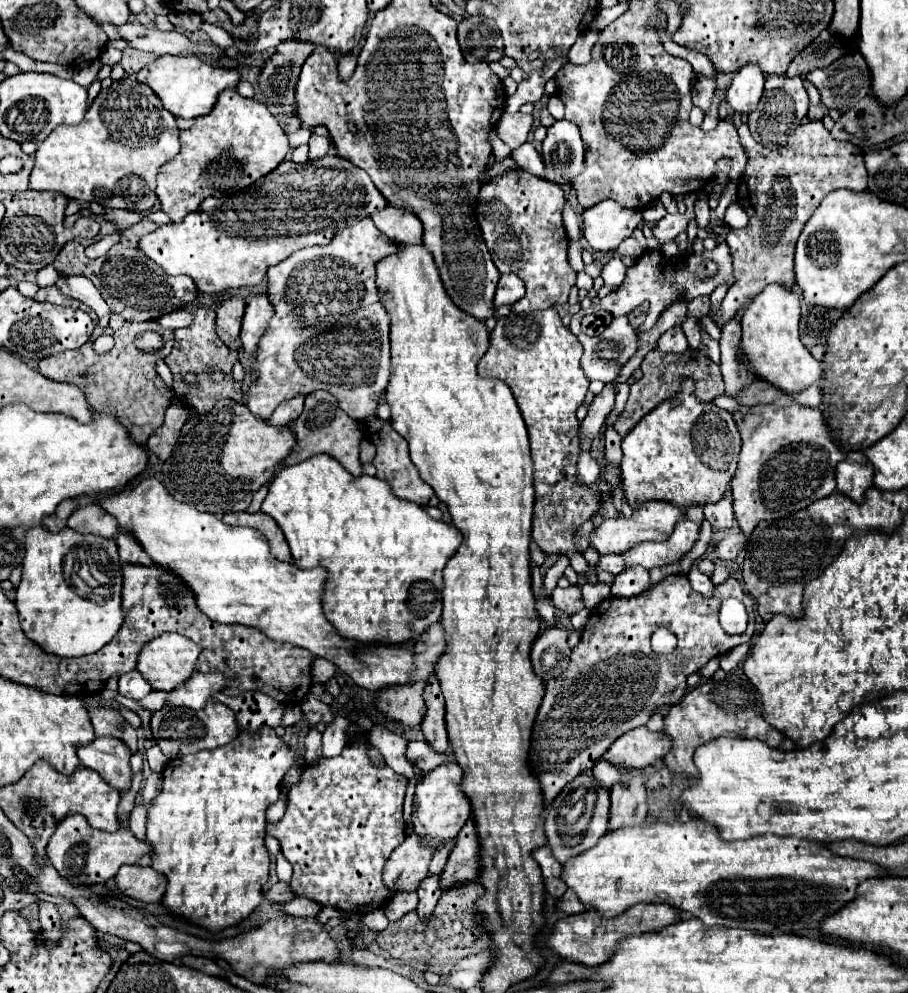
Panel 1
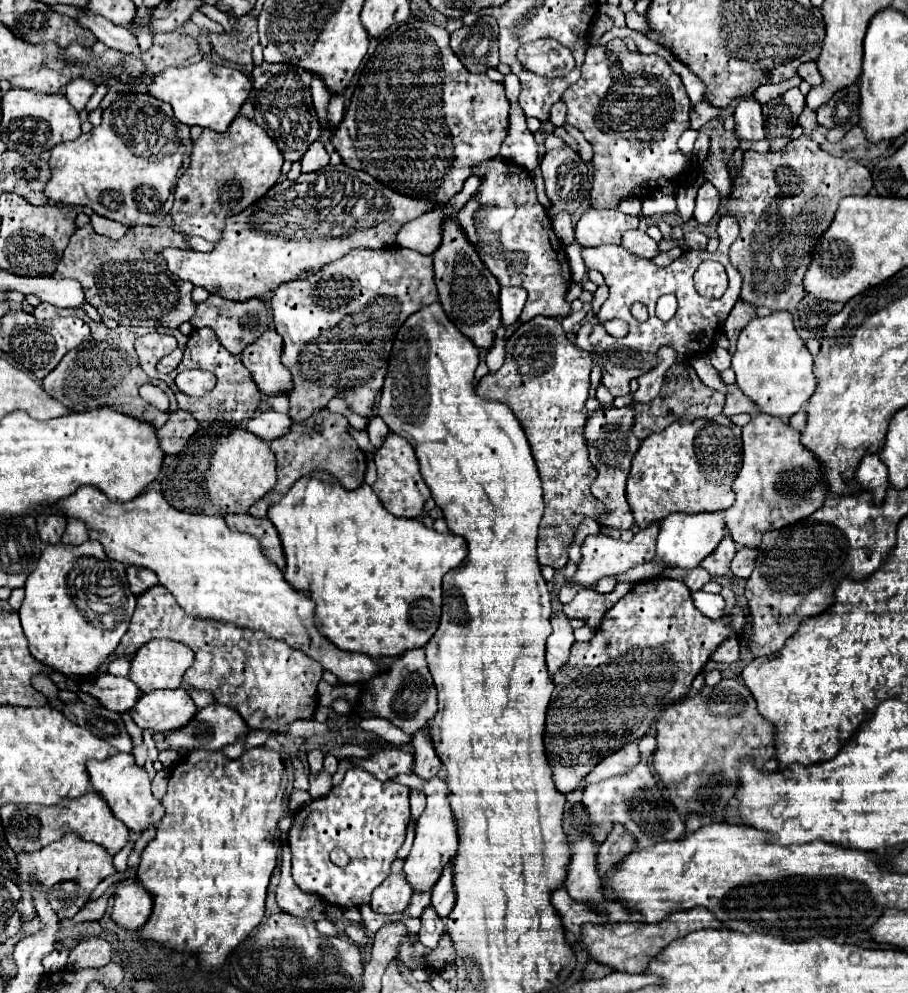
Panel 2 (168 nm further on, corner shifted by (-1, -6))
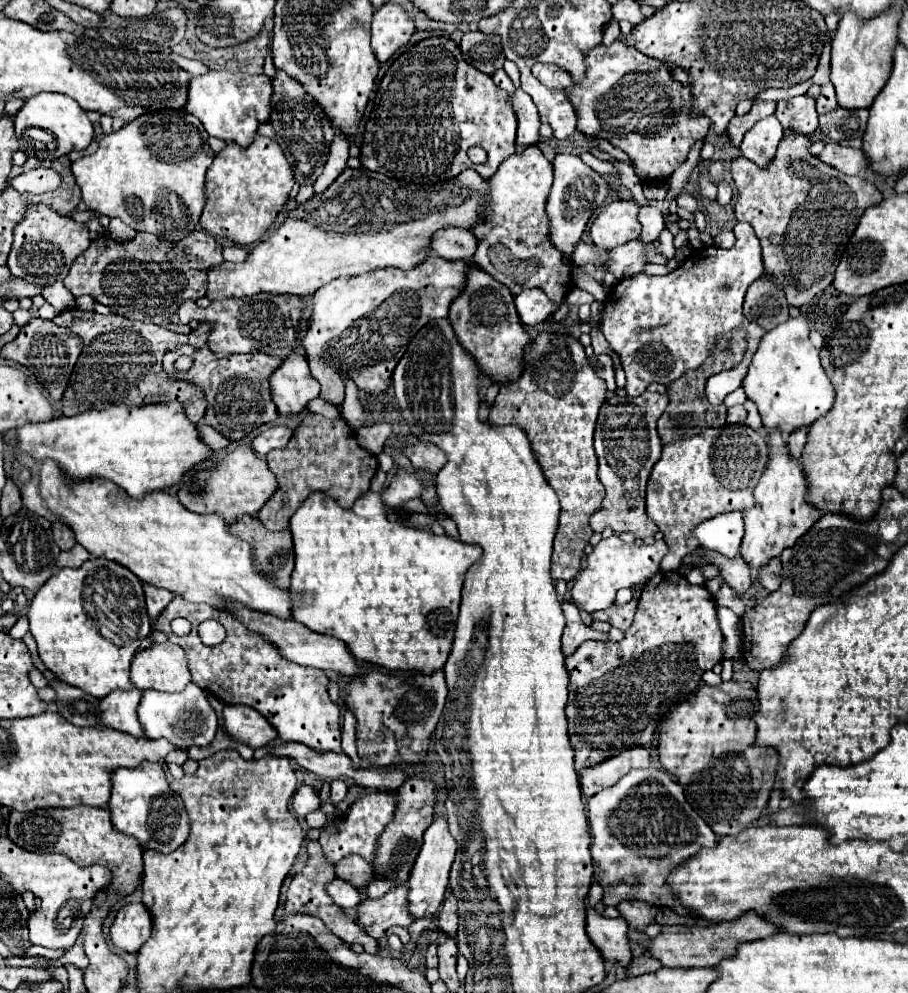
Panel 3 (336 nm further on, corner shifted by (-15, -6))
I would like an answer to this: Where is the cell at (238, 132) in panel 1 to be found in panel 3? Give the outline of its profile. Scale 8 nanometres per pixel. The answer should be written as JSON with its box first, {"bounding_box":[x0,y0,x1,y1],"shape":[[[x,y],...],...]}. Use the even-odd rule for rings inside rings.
{"bounding_box":[199,133,293,245],"shape":[[[257,133],[249,147],[227,143],[207,169],[205,207],[199,223],[215,237],[225,237],[237,245],[251,245],[273,225],[277,213],[289,199],[293,183],[293,169],[275,139]]]}

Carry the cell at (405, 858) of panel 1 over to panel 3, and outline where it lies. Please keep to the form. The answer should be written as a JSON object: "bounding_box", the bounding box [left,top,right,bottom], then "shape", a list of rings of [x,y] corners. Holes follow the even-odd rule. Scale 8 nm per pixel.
{"bounding_box":[359,885,413,939],"shape":[[[399,885],[379,899],[365,899],[359,905],[359,927],[373,939],[381,939],[383,933],[393,925],[409,927],[413,917],[409,913],[407,895],[407,885]]]}

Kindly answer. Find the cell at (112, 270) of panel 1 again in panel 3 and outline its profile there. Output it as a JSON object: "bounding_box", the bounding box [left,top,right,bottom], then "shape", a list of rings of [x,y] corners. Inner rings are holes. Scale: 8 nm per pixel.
{"bounding_box":[63,231,223,331],"shape":[[[191,231],[191,235],[177,243],[169,243],[151,233],[137,233],[131,241],[99,237],[75,259],[63,283],[75,297],[91,295],[97,303],[107,305],[113,313],[127,319],[157,323],[177,331],[185,327],[173,325],[171,315],[179,309],[179,303],[197,301],[205,295],[205,271],[215,263],[223,263],[221,245],[205,231]]]}

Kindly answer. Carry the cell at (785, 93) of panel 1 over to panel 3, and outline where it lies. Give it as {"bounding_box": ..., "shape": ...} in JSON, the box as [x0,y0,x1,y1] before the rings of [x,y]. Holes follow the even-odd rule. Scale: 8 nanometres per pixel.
{"bounding_box":[775,95,819,135],"shape":[[[799,95],[787,101],[779,101],[775,117],[785,129],[795,131],[799,135],[811,135],[819,127],[815,99],[809,95]]]}

